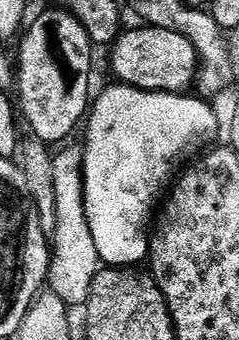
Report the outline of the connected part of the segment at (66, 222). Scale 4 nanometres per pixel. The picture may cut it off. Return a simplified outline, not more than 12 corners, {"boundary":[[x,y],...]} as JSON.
{"boundary":[[84,149],[51,160],[47,284],[81,306],[102,263],[85,217]]}

